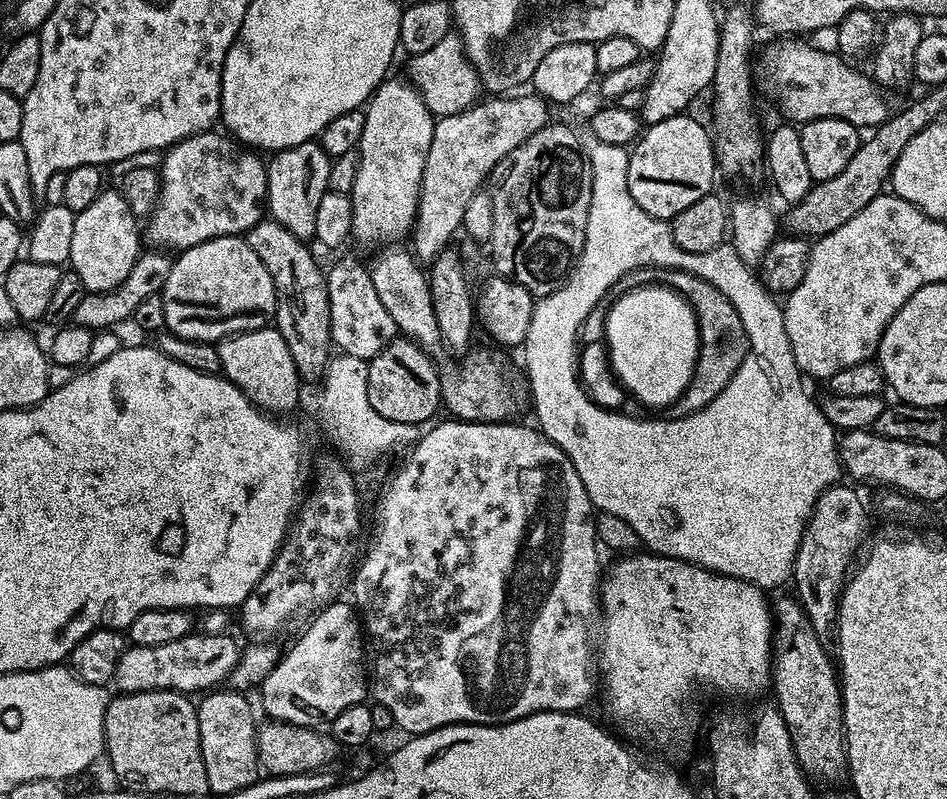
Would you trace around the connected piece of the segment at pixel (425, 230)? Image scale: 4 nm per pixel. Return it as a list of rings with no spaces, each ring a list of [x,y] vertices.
[[[520,94],[488,98],[492,100],[484,98],[458,114],[436,120],[434,138],[430,138],[430,154],[426,154],[426,166],[422,170],[416,223],[410,233],[410,248],[417,261],[431,262],[449,247],[452,235],[461,231],[466,202],[485,187],[484,179],[493,175],[496,165],[510,150],[522,146],[530,134],[550,123],[550,104],[543,96],[516,95]]]

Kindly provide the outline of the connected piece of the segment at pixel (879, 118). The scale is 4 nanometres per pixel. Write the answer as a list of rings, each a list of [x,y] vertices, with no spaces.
[[[784,38],[781,44],[772,44],[761,58],[761,68],[758,68],[758,80],[764,83],[764,88],[776,99],[785,121],[796,126],[809,124],[818,118],[838,118],[850,122],[861,130],[875,130],[893,115],[894,108],[888,105],[885,89],[881,88],[871,75],[855,72],[855,67],[846,63],[835,51],[823,52],[812,44],[807,44],[804,38]]]

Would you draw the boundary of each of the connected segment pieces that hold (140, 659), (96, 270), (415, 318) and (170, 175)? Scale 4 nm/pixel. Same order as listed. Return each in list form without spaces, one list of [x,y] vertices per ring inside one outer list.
[[[191,634],[174,642],[163,642],[158,646],[132,644],[125,647],[117,662],[114,684],[120,687],[117,689],[121,693],[166,690],[200,694],[205,690],[215,689],[231,677],[234,666],[240,661],[241,645],[236,645],[230,637],[228,634]]]
[[[120,190],[101,192],[98,198],[94,198],[94,202],[90,202],[90,206],[86,206],[86,210],[76,213],[74,238],[70,245],[70,268],[78,274],[78,278],[82,278],[87,291],[109,292],[128,277],[142,251],[142,228],[136,224],[139,224],[138,217],[132,213],[123,191]]]
[[[389,242],[377,247],[372,261],[367,261],[366,267],[370,274],[370,282],[374,282],[374,290],[378,290],[378,298],[382,306],[394,318],[396,331],[401,337],[413,340],[425,350],[441,347],[442,341],[438,321],[434,316],[434,306],[431,305],[431,294],[428,289],[428,277],[425,269],[417,264],[413,253],[407,247],[396,242]]]
[[[209,130],[206,132],[199,132],[190,138],[186,138],[182,142],[172,145],[163,153],[164,161],[158,164],[158,171],[160,174],[160,197],[156,203],[156,208],[152,211],[152,215],[146,220],[146,240],[148,240],[153,249],[156,250],[183,250],[185,248],[193,248],[207,240],[213,240],[219,236],[238,236],[243,237],[251,228],[258,223],[258,221],[265,219],[266,216],[266,201],[268,198],[268,170],[265,161],[259,160],[255,151],[249,150],[247,147],[241,146],[231,135],[223,134],[219,136],[216,130]]]

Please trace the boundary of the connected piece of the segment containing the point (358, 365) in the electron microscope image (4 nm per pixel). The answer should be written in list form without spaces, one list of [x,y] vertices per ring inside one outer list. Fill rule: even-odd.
[[[337,353],[329,361],[320,386],[318,418],[329,440],[338,448],[345,467],[354,474],[370,469],[382,456],[400,446],[410,448],[420,437],[417,425],[383,418],[370,404],[368,361]]]

